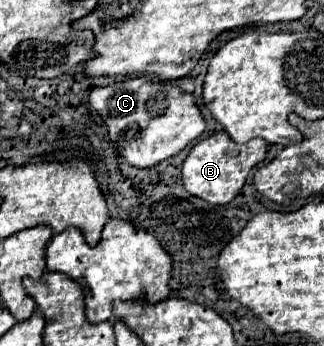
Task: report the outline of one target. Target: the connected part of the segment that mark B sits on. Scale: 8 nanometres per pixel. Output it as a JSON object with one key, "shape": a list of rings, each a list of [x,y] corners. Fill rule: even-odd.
{"shape":[[[226,131],[212,133],[208,139],[198,141],[188,153],[188,157],[182,165],[184,189],[190,195],[200,197],[208,203],[226,205],[240,193],[250,169],[256,167],[258,163],[262,163],[264,157],[266,157],[266,141],[264,139],[250,139],[246,145],[236,145],[228,137]]]}

